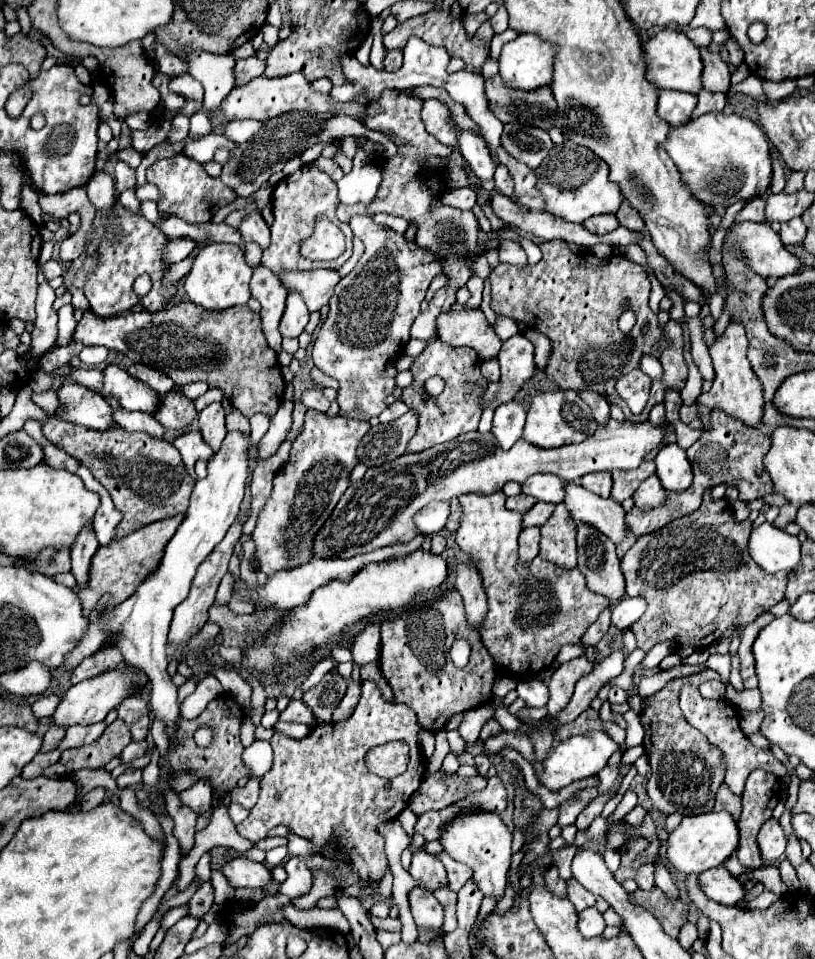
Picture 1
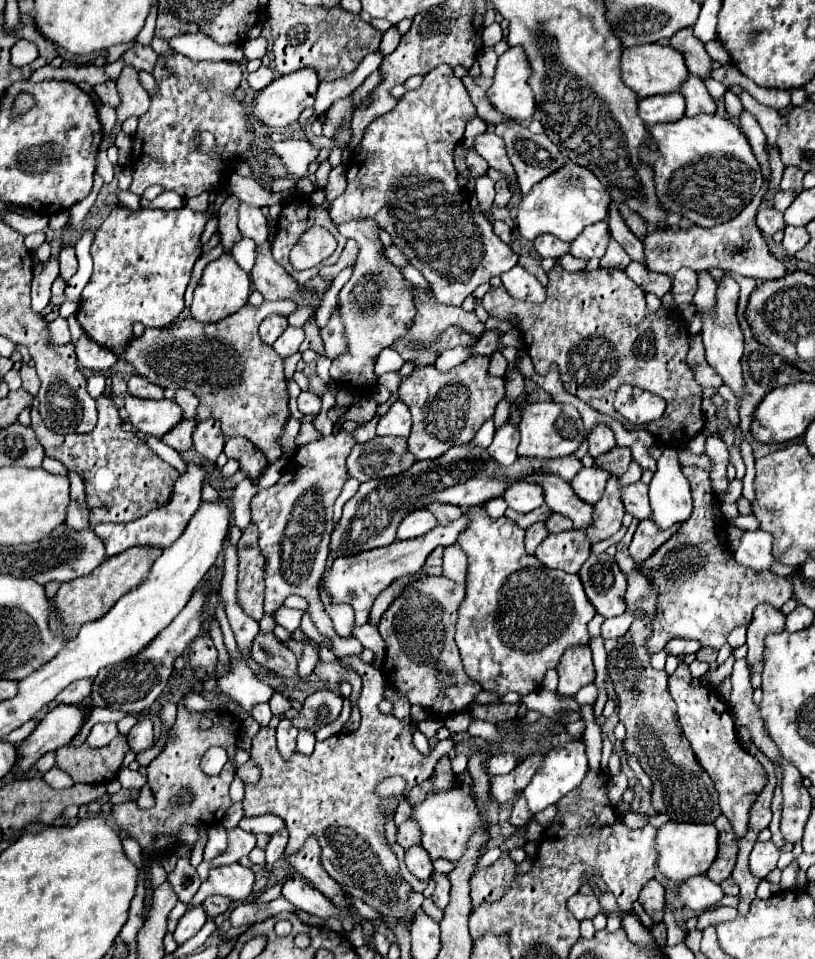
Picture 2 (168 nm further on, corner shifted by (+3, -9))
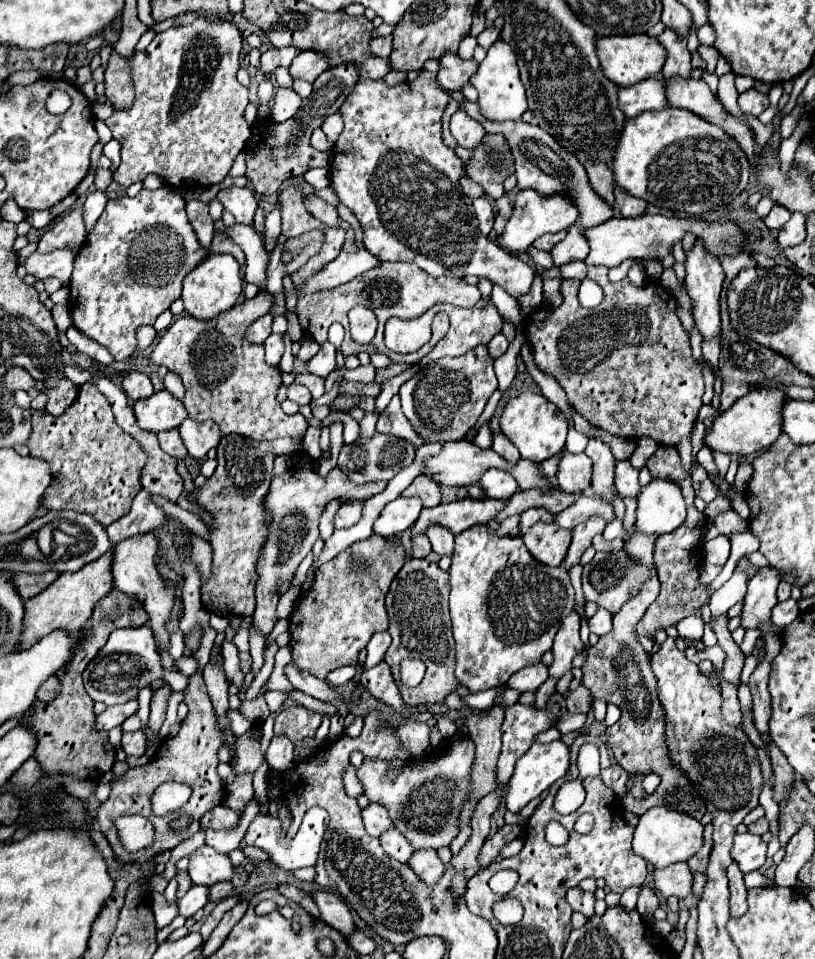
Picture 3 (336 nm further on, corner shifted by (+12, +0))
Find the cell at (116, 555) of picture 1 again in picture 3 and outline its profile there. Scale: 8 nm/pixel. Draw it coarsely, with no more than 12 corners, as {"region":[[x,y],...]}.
{"region":[[113,548],[25,602],[19,650],[81,630],[113,590]]}

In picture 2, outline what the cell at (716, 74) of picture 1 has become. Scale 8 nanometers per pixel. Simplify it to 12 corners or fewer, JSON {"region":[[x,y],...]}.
{"region":[[692,27],[676,31],[670,45],[684,55],[690,73],[710,75],[712,59]]}

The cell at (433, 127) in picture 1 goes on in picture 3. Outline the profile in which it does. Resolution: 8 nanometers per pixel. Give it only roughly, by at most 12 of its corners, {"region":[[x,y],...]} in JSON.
{"region":[[463,170],[459,184],[469,198],[483,194],[483,188]]}

